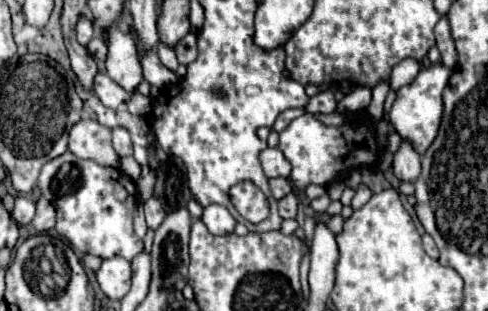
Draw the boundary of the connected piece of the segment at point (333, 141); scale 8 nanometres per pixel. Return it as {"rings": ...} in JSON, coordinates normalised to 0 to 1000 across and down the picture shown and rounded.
{"rings":[[[627,363],[605,379],[572,431],[572,482],[580,502],[596,521],[596,559],[592,579],[613,611],[625,611],[633,592],[670,598],[691,572],[703,572],[719,540],[768,540],[777,527],[777,508],[785,495],[789,463],[764,418],[764,399],[752,373],[719,373],[711,392],[695,412],[670,412],[666,399]]]}

